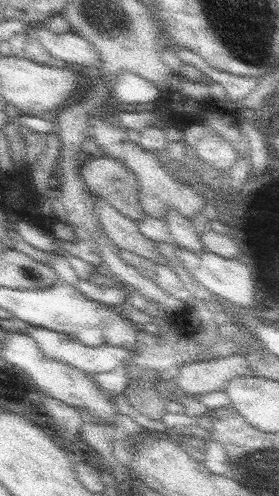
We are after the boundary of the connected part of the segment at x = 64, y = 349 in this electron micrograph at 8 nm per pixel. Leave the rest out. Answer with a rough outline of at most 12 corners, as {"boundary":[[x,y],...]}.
{"boundary":[[29,325],[43,357],[87,375],[117,369],[125,347],[89,347],[65,333]]}

